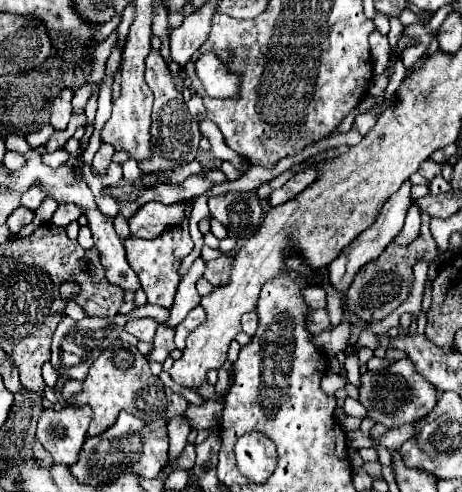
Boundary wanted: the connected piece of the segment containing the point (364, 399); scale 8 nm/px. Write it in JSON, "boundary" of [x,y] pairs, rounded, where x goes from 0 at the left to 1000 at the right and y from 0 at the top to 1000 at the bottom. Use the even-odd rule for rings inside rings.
{"boundary":[[[881,730],[855,734],[829,754],[794,754],[781,762],[781,774],[786,783],[777,791],[777,815],[794,827],[803,852],[838,864],[842,872],[868,868],[877,860],[898,860],[946,823],[942,783],[933,783],[911,758],[903,758],[898,742],[890,742],[890,734]]]}

